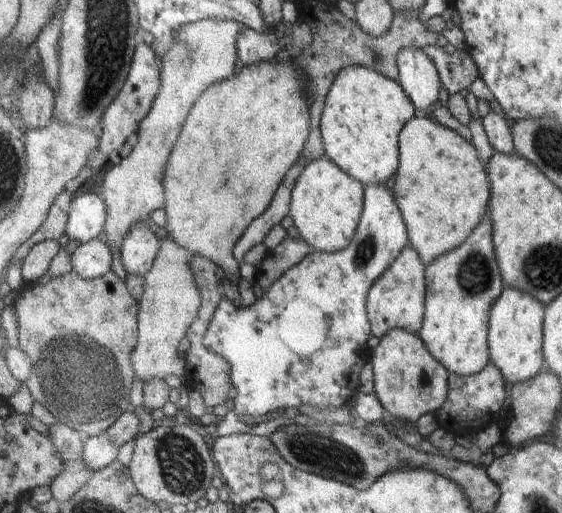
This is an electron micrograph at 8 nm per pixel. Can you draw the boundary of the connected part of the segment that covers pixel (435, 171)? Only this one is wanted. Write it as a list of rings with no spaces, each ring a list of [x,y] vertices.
[[[417,112],[399,134],[399,167],[392,196],[404,221],[409,243],[426,267],[436,257],[458,248],[482,221],[491,197],[489,178],[476,149],[456,131],[442,126],[428,115]]]

